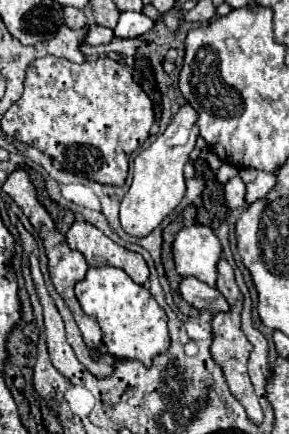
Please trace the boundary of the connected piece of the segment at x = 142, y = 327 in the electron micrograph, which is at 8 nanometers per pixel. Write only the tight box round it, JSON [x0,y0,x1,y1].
[74,266,170,366]

